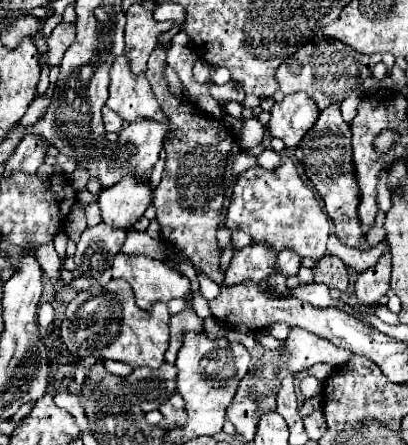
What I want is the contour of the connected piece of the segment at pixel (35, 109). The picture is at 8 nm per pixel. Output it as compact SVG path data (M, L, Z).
M53 85L47 89L47 93L45 93L45 95L39 95L37 99L33 99L33 103L29 105L29 109L27 109L25 117L21 119L19 127L29 127L29 125L33 125L33 123L39 119L41 111L51 103L51 95L53 95Z

